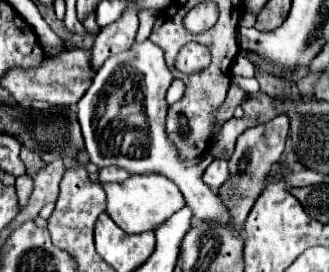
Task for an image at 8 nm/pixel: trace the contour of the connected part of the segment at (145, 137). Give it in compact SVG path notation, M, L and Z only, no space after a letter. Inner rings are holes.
M152 41L134 43L130 51L108 57L98 69L90 89L78 101L78 121L86 141L86 153L98 169L116 165L130 175L162 173L180 187L194 221L230 225L232 219L226 205L202 181L202 171L212 161L212 155L206 153L206 157L180 161L174 143L168 141L164 127L168 105L164 95L170 83L172 73L166 67L164 53Z

